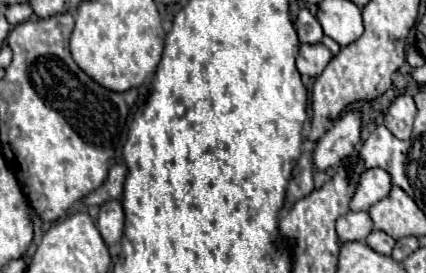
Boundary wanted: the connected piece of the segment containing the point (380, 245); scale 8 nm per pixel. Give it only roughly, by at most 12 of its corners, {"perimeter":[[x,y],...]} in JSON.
{"perimeter":[[380,230],[368,234],[372,250],[390,256],[396,240]]}

